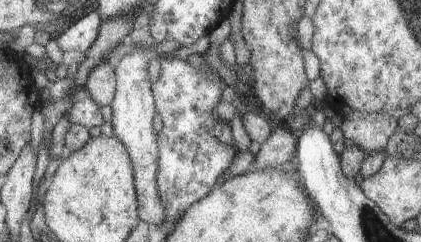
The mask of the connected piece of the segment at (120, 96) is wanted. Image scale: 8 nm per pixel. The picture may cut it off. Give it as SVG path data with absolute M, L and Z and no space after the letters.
M135 29L130 32L126 42L137 42L141 44L141 47L135 52L130 52L122 60L119 60L119 64L114 67L116 72L116 91L113 102L110 104L112 108L111 124L113 127L114 137L123 143L123 146L127 149L129 156L132 160L132 168L134 170L134 187L136 190L138 200L138 217L141 221L145 221L148 224L155 224L155 226L161 226L165 221L166 208L162 203L158 184L156 181L156 170L158 167L158 132L155 132L153 127L153 116L155 116L156 104L154 101L154 94L152 93L152 84L148 78L148 66L149 60L155 56L155 48L159 46L152 46L153 40L151 33L146 29Z

